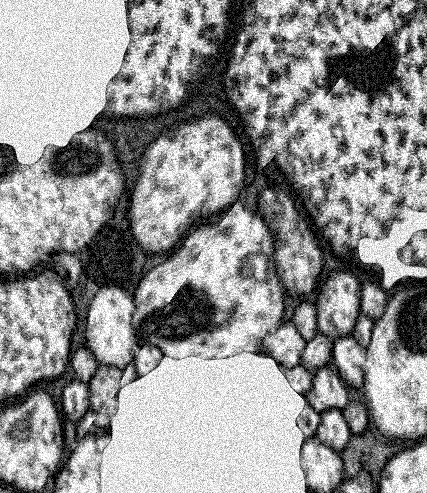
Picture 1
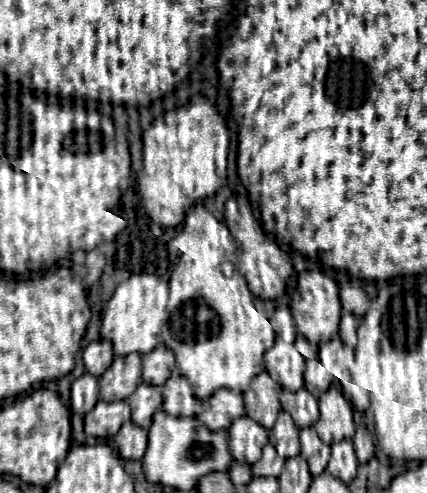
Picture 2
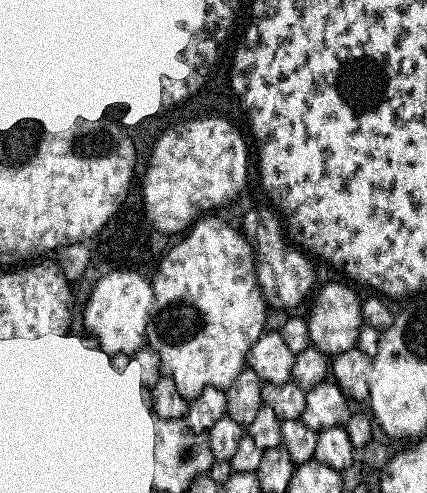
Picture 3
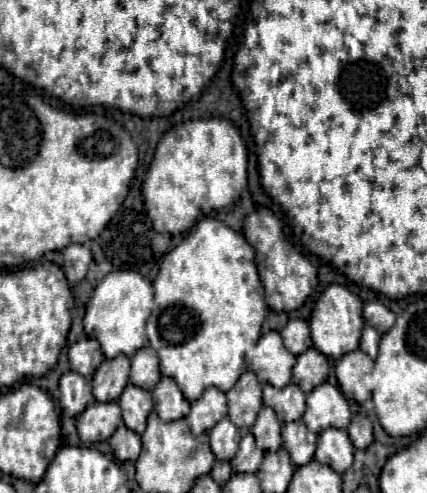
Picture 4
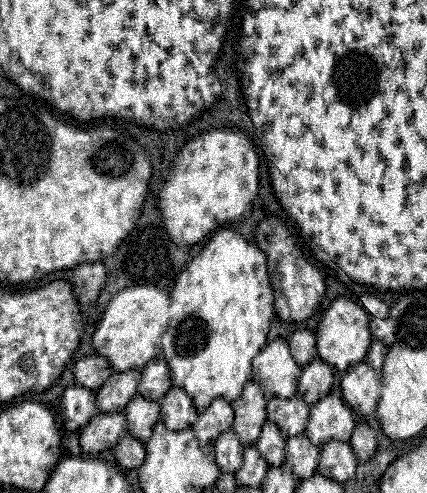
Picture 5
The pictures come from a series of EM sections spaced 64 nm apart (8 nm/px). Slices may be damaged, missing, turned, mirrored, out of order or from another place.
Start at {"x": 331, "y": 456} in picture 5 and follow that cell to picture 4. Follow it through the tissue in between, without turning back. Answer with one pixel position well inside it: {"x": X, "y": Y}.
{"x": 334, "y": 449}

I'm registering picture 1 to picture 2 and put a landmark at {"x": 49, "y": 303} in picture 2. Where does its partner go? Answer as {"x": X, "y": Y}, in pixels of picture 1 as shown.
{"x": 41, "y": 304}

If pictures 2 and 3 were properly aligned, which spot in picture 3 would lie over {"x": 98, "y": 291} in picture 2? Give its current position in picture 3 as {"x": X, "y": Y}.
{"x": 81, "y": 283}

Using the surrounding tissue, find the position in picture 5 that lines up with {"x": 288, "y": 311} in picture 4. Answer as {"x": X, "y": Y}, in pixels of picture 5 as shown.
{"x": 294, "y": 318}

